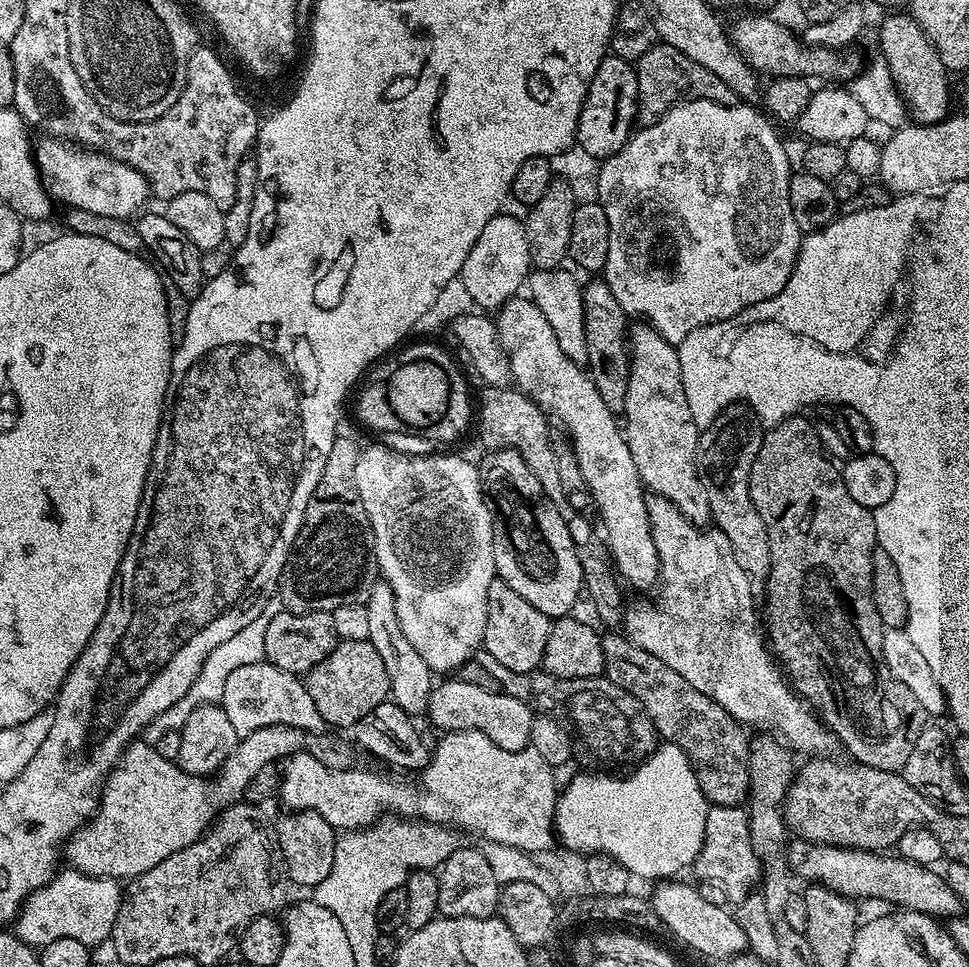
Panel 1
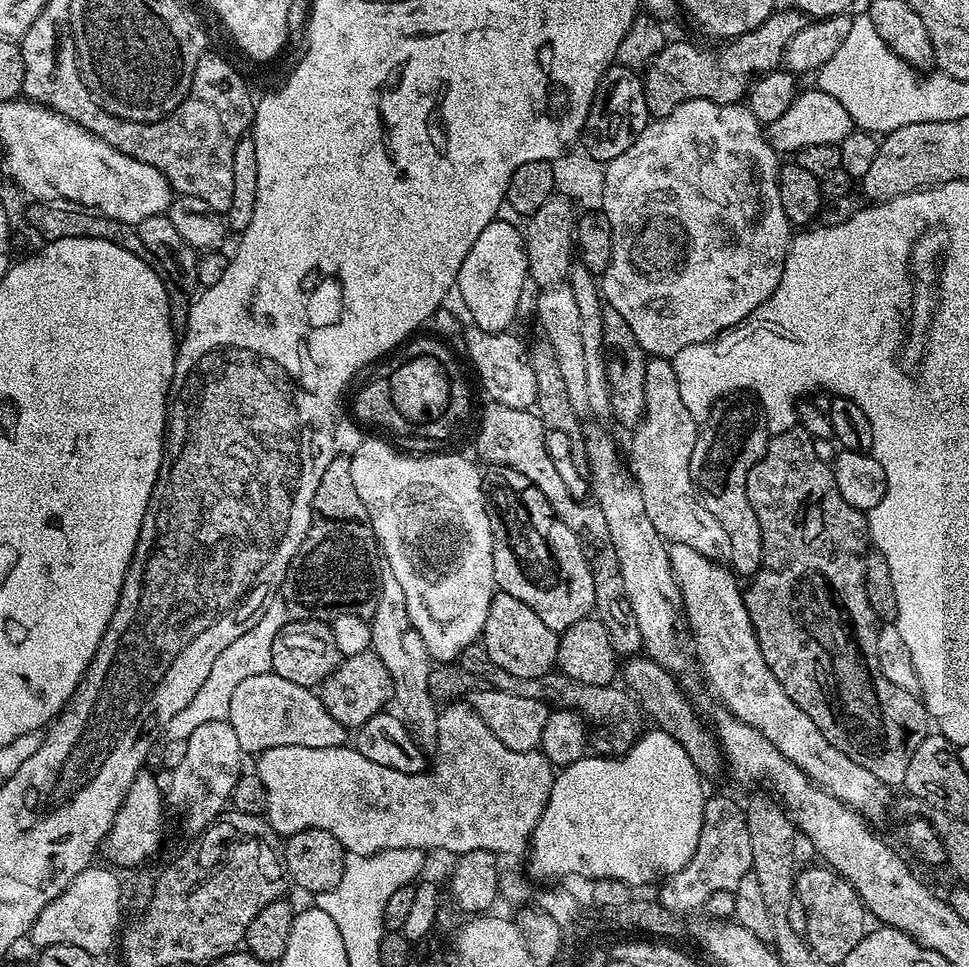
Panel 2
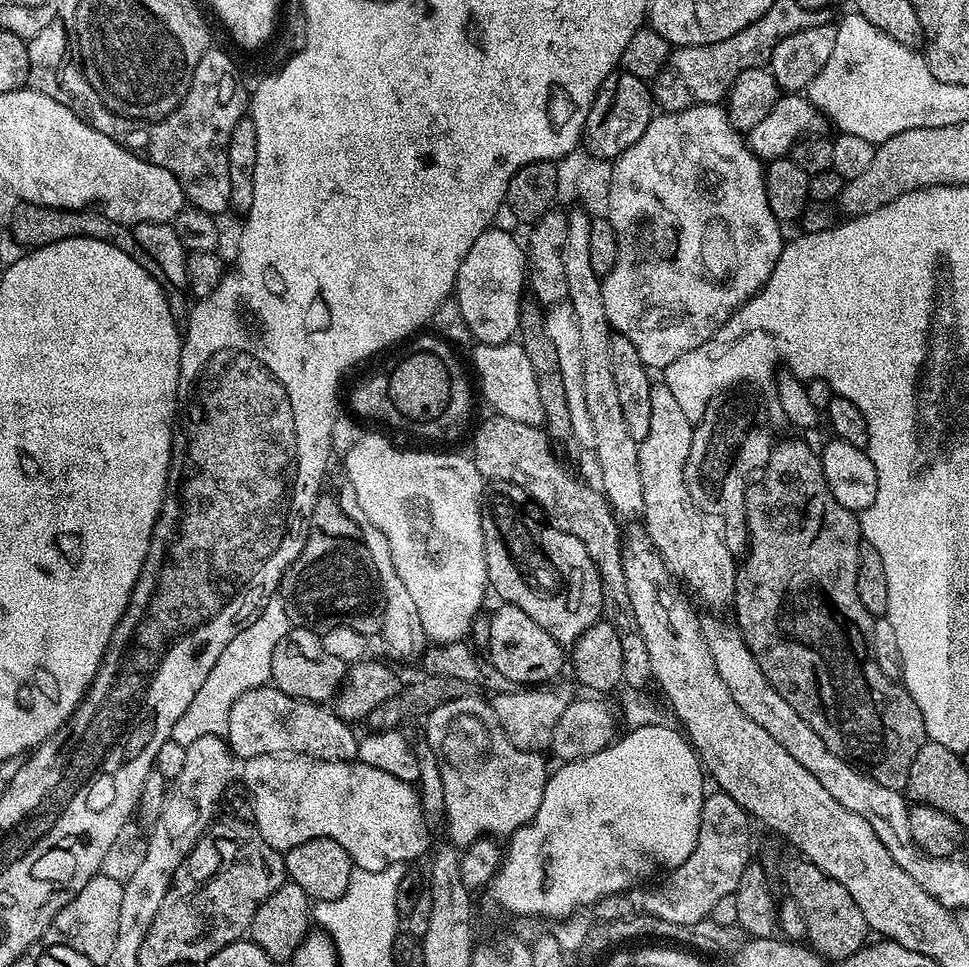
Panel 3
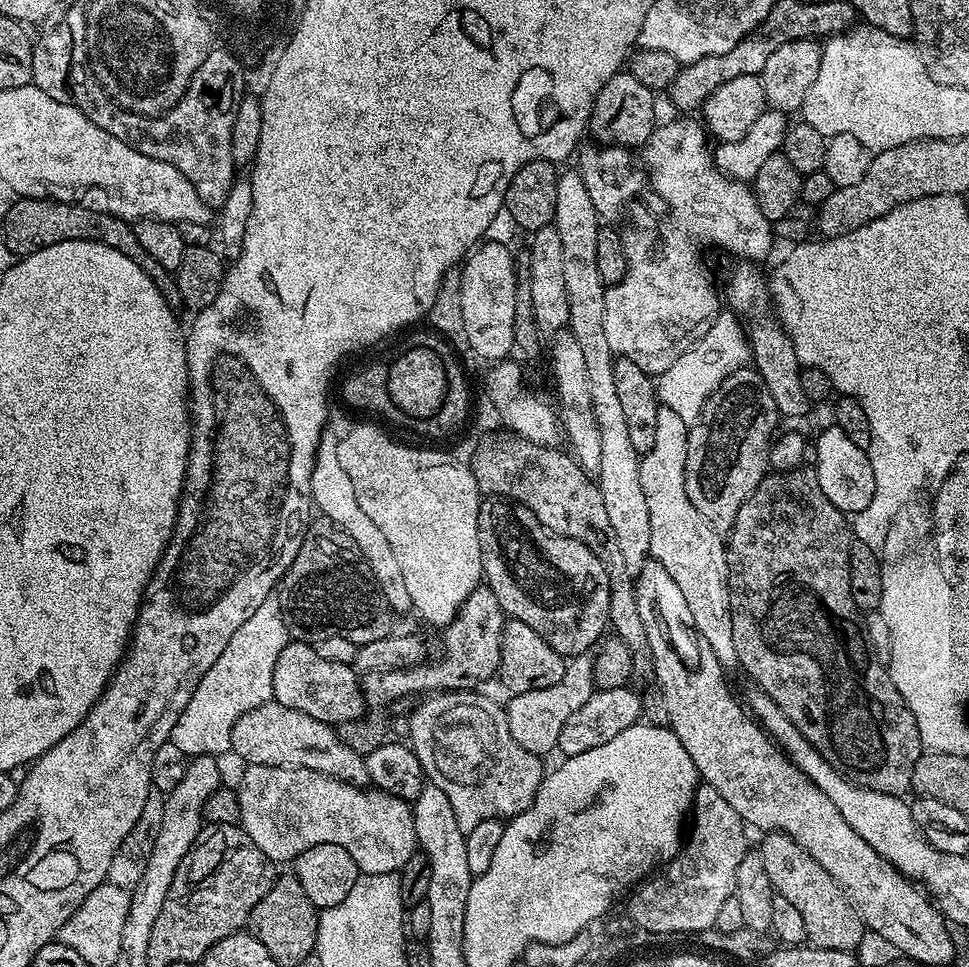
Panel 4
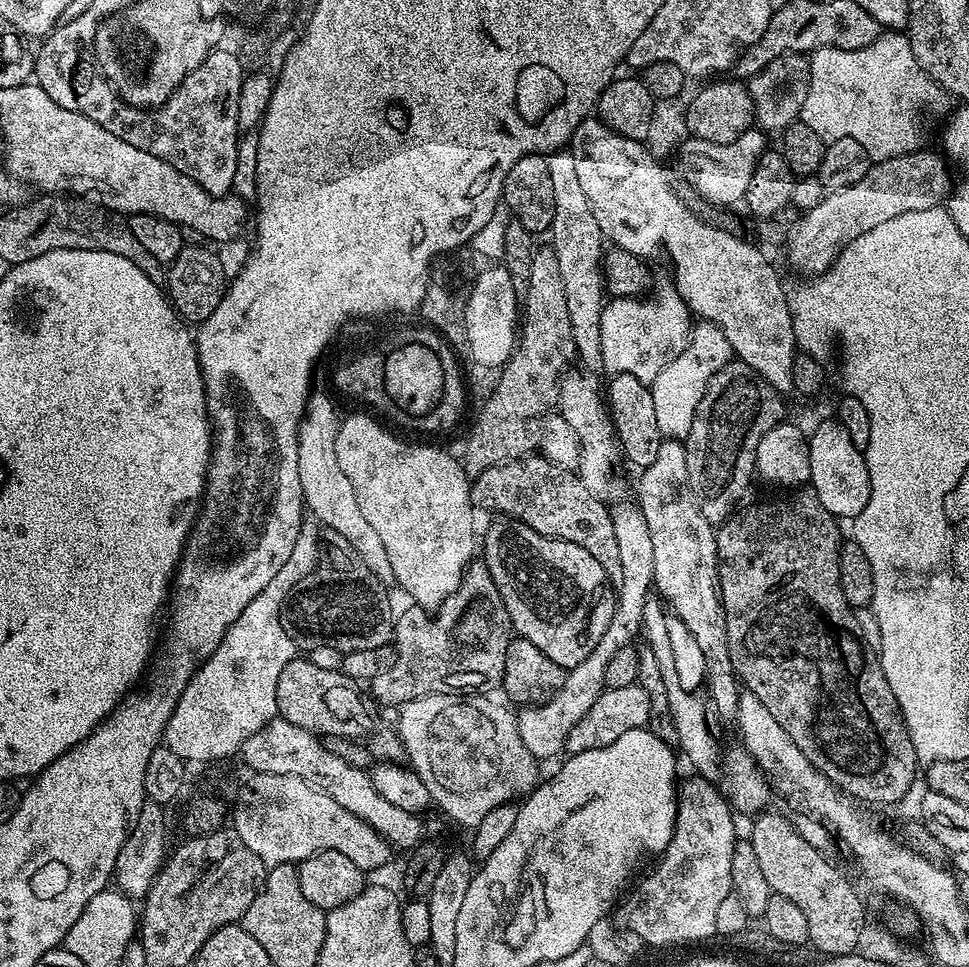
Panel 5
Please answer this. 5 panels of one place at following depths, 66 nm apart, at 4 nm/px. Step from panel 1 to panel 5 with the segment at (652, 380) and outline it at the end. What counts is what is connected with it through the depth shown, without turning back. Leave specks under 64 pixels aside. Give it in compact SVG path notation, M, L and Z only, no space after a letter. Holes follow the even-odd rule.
M676 438L661 439L658 458L654 458L654 462L650 462L650 466L646 466L639 476L640 485L636 488L637 496L634 500L646 518L646 526L650 526L650 542L654 545L652 578L655 591L659 599L670 609L671 615L675 619L677 616L684 623L684 628L692 635L697 650L704 655L704 660L708 663L708 688L712 691L712 700L716 703L717 714L728 718L735 717L741 689L738 687L738 677L732 670L726 642L726 614L720 601L720 579L716 557L716 528L709 520L702 518L698 506L692 500L692 493L688 491L686 450L683 443Z

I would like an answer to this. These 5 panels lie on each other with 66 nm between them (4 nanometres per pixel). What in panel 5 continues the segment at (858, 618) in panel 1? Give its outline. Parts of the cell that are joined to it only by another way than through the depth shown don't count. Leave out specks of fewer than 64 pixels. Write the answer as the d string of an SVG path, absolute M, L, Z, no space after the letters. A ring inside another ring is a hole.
M796 490L785 500L768 500L765 504L752 504L744 513L733 514L716 528L716 557L718 558L718 578L720 579L720 601L726 614L726 642L732 670L739 683L774 714L778 726L790 734L794 746L810 758L810 762L827 780L832 781L841 792L853 801L864 804L896 804L912 788L916 780L918 761L914 742L910 742L910 734L904 725L898 702L886 682L886 674L880 665L879 655L869 654L859 632L858 621L854 610L846 602L846 594L842 594L842 578L840 577L840 536L841 521L832 516L818 502L816 493L811 490Z

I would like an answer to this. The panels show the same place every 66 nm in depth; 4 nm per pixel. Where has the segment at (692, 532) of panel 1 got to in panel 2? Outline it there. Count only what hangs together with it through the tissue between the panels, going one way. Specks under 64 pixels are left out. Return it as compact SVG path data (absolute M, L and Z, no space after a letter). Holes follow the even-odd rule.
M672 544L668 549L670 566L680 587L680 603L686 628L692 631L692 644L696 647L694 660L700 663L700 672L708 688L719 703L733 712L746 726L754 726L762 738L770 738L774 746L794 766L798 766L814 783L825 788L843 804L855 808L865 817L880 816L888 802L889 789L870 770L862 770L854 758L846 758L842 750L830 746L822 738L822 730L803 710L790 702L790 694L782 690L778 678L770 674L766 658L758 646L750 614L746 610L744 593L737 577L723 563L711 556L703 556L685 544Z

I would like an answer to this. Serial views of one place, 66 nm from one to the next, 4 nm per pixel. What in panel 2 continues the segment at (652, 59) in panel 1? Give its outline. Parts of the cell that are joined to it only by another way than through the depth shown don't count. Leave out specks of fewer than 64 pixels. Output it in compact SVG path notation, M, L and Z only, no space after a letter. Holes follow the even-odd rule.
M791 11L772 12L770 18L762 22L762 26L735 37L717 52L707 52L684 40L676 40L673 44L672 41L665 43L662 51L648 63L642 76L649 117L666 116L690 99L709 99L710 102L722 104L741 103L750 87L750 78L779 69L784 48L806 23L803 12Z

